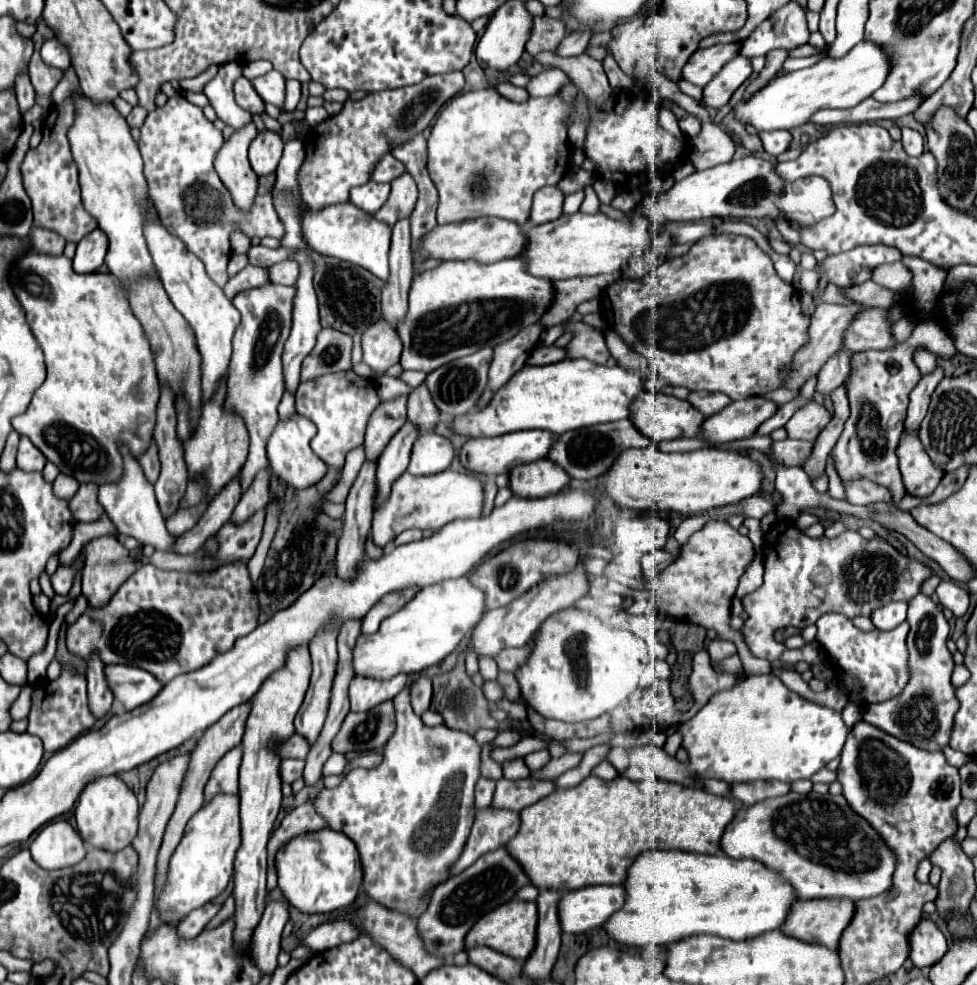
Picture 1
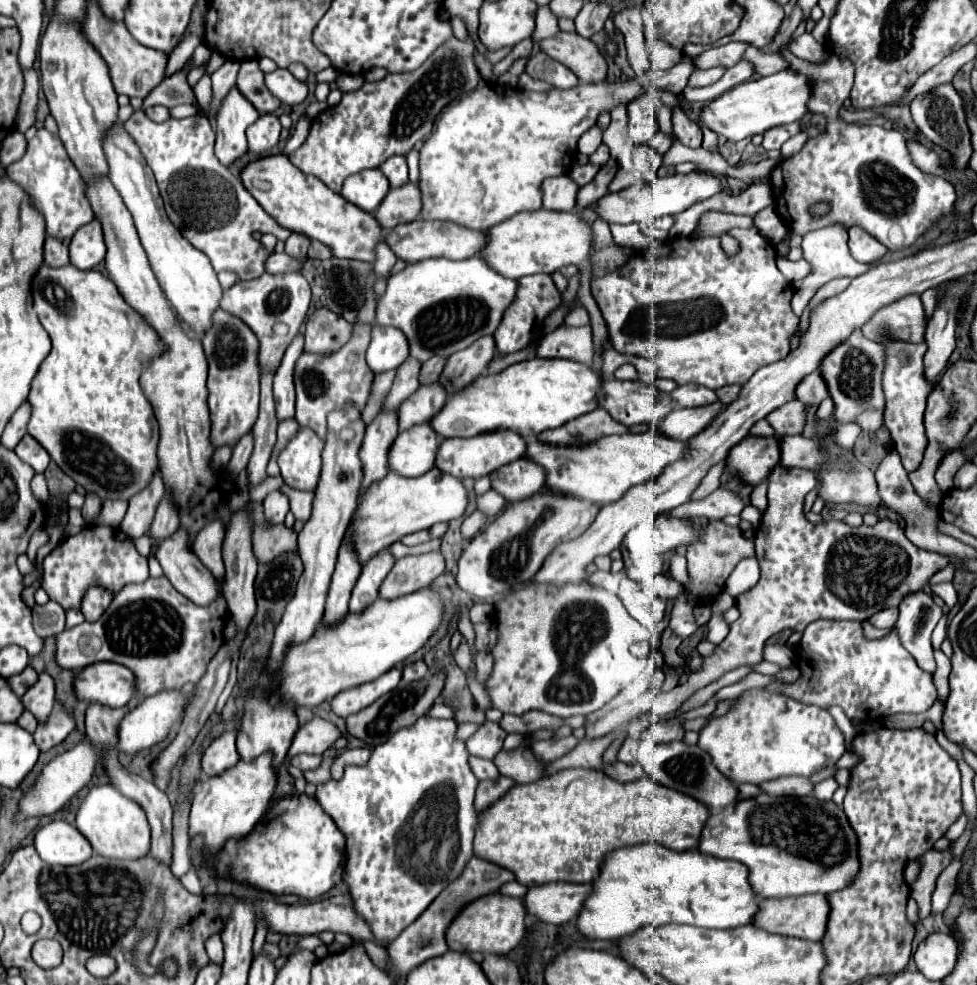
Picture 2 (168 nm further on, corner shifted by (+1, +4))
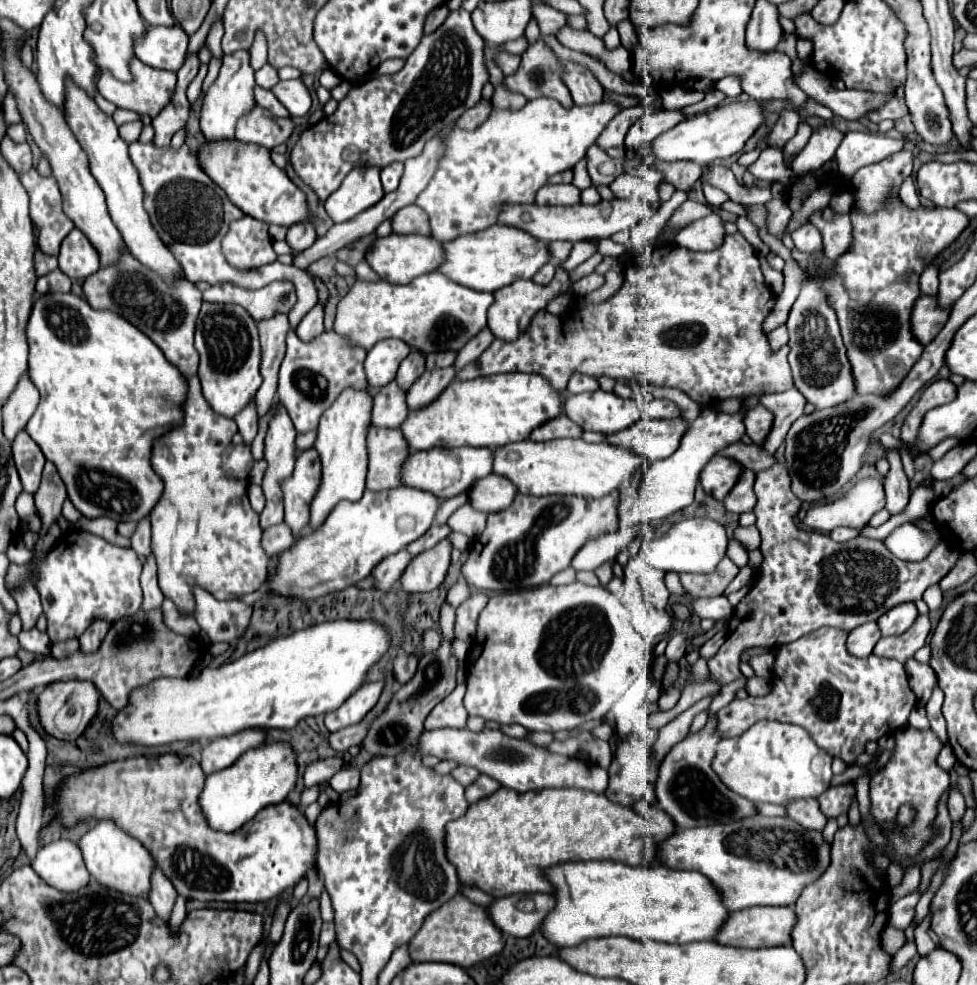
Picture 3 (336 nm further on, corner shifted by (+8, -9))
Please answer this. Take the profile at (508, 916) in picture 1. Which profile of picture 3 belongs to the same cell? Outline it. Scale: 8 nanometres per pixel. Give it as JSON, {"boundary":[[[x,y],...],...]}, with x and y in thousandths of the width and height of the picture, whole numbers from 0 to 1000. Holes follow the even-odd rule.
{"boundary":[[[473,907],[465,909],[452,921],[448,921],[440,931],[436,931],[432,943],[420,953],[420,970],[424,976],[452,976],[471,980],[479,984],[495,974],[510,970],[516,963],[516,949],[502,933],[499,925],[487,917],[483,917]]]}

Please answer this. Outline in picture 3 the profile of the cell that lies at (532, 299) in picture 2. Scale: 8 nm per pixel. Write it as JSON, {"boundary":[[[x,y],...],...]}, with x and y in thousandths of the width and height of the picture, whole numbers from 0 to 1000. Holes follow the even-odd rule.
{"boundary":[[[569,271],[569,279],[567,279],[567,285],[563,289],[551,289],[547,285],[526,285],[510,295],[506,295],[506,308],[504,312],[499,314],[499,332],[504,336],[504,340],[512,346],[528,346],[536,336],[538,332],[542,332],[542,326],[547,324],[547,320],[551,316],[557,316],[559,310],[569,302],[569,299],[575,299],[579,297],[583,291],[583,283],[581,283],[581,277],[575,275],[573,271]]]}

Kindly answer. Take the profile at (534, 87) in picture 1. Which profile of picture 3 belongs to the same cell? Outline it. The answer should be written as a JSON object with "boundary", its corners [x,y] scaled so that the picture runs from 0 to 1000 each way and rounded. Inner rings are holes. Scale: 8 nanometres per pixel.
{"boundary":[[[555,42],[542,46],[534,54],[532,70],[524,78],[518,78],[516,84],[520,90],[534,94],[538,101],[563,98],[571,101],[577,109],[588,107],[581,88],[573,80],[571,58]]]}

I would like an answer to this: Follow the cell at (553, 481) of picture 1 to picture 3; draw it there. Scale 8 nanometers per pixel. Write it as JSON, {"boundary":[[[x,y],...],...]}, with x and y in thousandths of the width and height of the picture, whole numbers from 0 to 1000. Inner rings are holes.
{"boundary":[[[499,482],[491,486],[481,496],[481,513],[495,521],[508,521],[512,517],[520,517],[526,511],[526,505],[530,503],[528,492],[514,482]]]}

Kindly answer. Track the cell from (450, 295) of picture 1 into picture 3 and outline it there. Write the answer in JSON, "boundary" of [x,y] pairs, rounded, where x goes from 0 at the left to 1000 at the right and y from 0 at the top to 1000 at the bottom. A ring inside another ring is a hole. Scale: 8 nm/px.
{"boundary":[[[442,275],[422,283],[416,289],[407,287],[368,287],[358,293],[346,308],[342,336],[358,342],[360,348],[379,354],[391,344],[403,342],[428,354],[434,360],[450,356],[471,356],[489,336],[497,332],[499,312],[506,308],[504,297],[485,295],[465,287],[450,275]]]}

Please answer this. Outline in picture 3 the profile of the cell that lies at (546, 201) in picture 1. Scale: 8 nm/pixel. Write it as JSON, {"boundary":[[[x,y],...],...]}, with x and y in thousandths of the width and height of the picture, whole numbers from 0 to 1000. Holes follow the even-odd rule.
{"boundary":[[[557,188],[549,196],[551,208],[588,208],[594,204],[594,192],[588,188]]]}

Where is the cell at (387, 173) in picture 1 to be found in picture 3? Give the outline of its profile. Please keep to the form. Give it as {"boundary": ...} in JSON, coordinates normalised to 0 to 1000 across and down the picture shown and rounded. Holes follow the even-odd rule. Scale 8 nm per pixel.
{"boundary":[[[403,165],[403,168],[397,168],[395,172],[391,172],[389,182],[391,182],[391,190],[393,190],[395,196],[399,196],[407,190],[409,180],[411,180],[411,172],[414,172],[411,165]]]}

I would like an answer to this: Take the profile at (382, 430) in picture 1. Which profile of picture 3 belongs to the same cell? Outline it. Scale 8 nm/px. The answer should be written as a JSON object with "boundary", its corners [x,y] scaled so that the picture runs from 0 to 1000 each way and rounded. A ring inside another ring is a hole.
{"boundary":[[[422,356],[411,369],[409,375],[403,383],[403,387],[407,389],[407,393],[411,397],[418,397],[420,391],[434,379],[434,360],[430,356]]]}

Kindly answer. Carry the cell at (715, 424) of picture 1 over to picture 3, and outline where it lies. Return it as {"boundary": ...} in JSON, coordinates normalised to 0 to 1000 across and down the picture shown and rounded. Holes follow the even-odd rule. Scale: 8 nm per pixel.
{"boundary":[[[655,425],[645,436],[639,436],[637,440],[622,442],[622,450],[637,452],[649,460],[655,460],[663,464],[665,468],[682,466],[686,464],[700,444],[704,436],[704,427],[700,425]]]}

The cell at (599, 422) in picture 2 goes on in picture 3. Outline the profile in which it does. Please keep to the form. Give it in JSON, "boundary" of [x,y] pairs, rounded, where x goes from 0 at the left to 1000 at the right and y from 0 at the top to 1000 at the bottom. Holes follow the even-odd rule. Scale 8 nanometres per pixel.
{"boundary":[[[579,421],[557,429],[555,434],[547,436],[547,440],[542,442],[545,448],[565,448],[565,446],[579,446],[579,444],[583,446],[596,444],[596,434],[583,427]]]}

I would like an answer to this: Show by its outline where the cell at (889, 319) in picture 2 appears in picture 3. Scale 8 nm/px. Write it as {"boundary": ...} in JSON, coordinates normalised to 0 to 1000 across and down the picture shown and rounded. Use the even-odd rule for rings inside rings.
{"boundary":[[[940,302],[933,320],[931,320],[931,334],[942,350],[950,350],[960,336],[966,332],[972,314],[962,314],[956,302]]]}

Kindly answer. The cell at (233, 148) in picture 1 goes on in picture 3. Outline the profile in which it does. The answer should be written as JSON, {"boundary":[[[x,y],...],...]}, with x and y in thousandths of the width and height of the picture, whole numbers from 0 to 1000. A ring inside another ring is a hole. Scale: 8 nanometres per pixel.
{"boundary":[[[242,52],[237,56],[229,56],[225,76],[219,82],[219,86],[213,90],[207,103],[207,117],[205,117],[205,131],[211,139],[211,143],[221,145],[221,143],[235,143],[240,141],[240,131],[244,121],[250,119],[262,105],[258,98],[260,90],[260,72],[256,68],[256,56],[252,52]]]}

